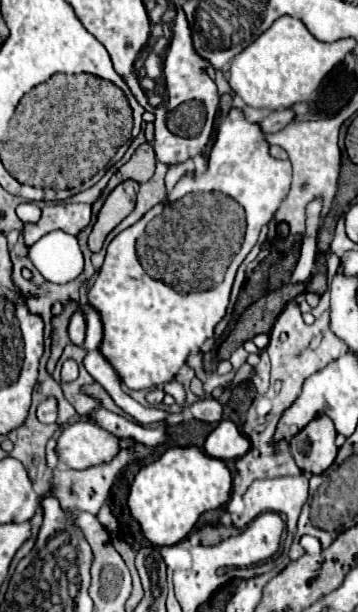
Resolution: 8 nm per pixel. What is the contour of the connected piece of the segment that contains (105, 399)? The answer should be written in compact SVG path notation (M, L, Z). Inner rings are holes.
M93 384L93 386L85 386L83 388L83 392L85 394L91 394L91 396L95 396L107 410L111 410L111 412L115 412L115 414L119 414L119 416L123 416L123 418L129 418L129 414L125 412L125 410L121 410L113 400L111 400L111 396L99 386L99 384Z

